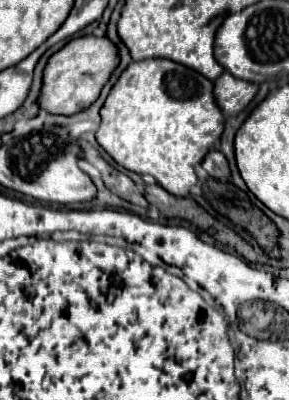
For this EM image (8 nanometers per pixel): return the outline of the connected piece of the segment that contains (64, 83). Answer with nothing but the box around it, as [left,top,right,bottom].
[37,36,119,116]

